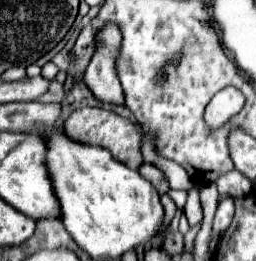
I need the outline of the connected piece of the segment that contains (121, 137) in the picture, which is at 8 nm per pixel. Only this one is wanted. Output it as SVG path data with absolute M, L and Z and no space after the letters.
M83 107L83 109L77 109L65 121L63 131L65 131L65 135L69 139L73 139L73 141L77 141L81 145L97 145L97 147L103 147L103 149L111 151L111 155L117 161L125 163L131 169L139 169L141 163L143 163L139 127L133 121L123 119L121 115L117 115L113 111L107 111L103 107Z

